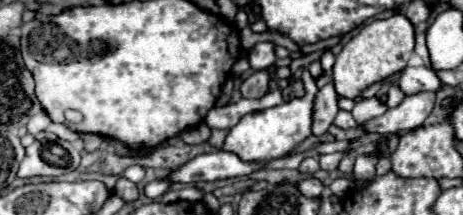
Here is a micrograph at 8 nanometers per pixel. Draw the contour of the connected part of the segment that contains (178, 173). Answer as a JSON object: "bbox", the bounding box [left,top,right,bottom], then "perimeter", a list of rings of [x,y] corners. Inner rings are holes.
{"bbox":[171,151,265,183],"perimeter":[[[215,151],[195,157],[193,161],[185,163],[183,167],[171,173],[173,181],[181,183],[197,183],[197,181],[217,181],[229,177],[243,177],[263,169],[265,163],[249,163],[241,161],[235,153],[229,151]]]}

